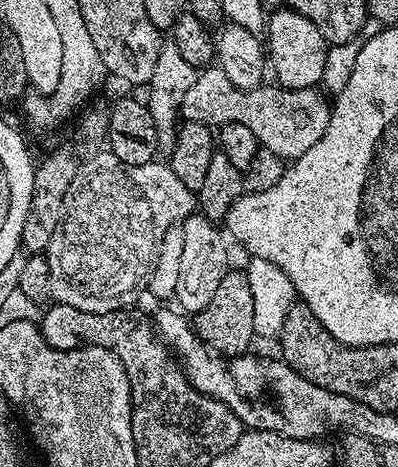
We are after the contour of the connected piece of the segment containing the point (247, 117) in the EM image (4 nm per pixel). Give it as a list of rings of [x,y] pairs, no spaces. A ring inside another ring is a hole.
[[[216,66],[198,71],[195,86],[183,94],[181,111],[182,121],[190,120],[210,126],[222,126],[227,123],[242,123],[247,126],[261,148],[266,148],[280,156],[286,162],[298,160],[327,130],[331,111],[330,101],[325,101],[326,93],[317,88],[291,90],[280,86],[262,86],[255,90],[239,90]],[[322,92],[322,93],[321,93]],[[325,95],[325,96],[324,96]]]

